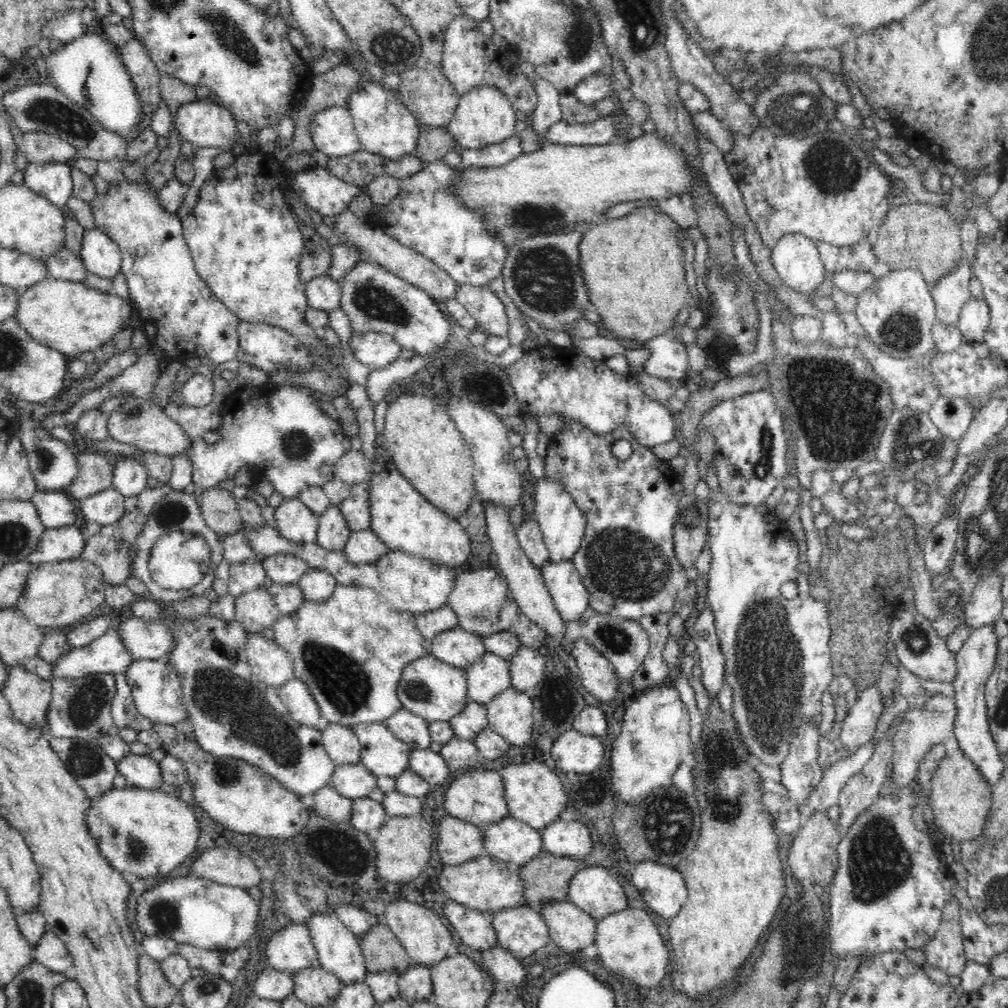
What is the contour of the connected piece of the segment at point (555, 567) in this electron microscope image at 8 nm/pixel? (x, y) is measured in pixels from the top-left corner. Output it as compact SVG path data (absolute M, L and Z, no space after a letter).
M548 561L539 569L560 617L565 622L579 621L590 606L590 595L574 563Z

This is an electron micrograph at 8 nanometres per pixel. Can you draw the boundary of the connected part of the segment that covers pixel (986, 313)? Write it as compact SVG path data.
M970 298L962 307L957 322L964 343L983 342L983 336L990 322L990 309L983 299Z

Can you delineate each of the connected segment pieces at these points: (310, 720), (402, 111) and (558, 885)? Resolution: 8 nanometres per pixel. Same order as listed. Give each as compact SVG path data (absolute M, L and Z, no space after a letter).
M294 678L278 689L285 711L292 719L300 725L317 727L321 710L305 682Z
M375 81L361 82L350 94L348 109L362 151L390 160L398 160L406 154L415 153L420 135L420 123L404 106L397 91L380 87Z
M542 850L520 869L526 904L540 911L546 903L568 900L568 887L577 872L578 860Z

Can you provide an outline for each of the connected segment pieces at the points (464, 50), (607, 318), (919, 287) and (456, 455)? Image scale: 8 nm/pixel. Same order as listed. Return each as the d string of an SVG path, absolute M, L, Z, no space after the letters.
M465 16L454 18L446 30L442 73L460 97L474 87L493 86L510 100L514 108L522 110L527 116L532 116L535 111L538 97L534 83L528 80L518 64L510 60L510 54L504 47L496 47L492 42L492 36L485 36L481 32L481 21Z
M646 206L644 208L636 208L636 210L632 210L630 214L623 217L612 219L602 218L600 222L591 223L590 228L582 235L579 267L582 268L582 274L584 274L584 283L592 282L592 284L586 284L586 289L589 290L589 301L593 304L594 310L600 315L600 327L606 330L609 337L616 337L618 339L631 338L632 340L637 340L639 343L645 344L647 341L652 340L654 336L660 336L660 334L665 334L666 332L670 333L674 329L673 324L676 322L678 314L680 314L680 308L687 302L690 302L690 292L684 276L684 252L680 248L678 239L676 238L676 233L680 230L678 227L676 221L673 221L671 217L663 211L660 211L659 208Z
M892 269L890 274L877 279L874 286L857 295L855 311L858 322L878 351L894 358L921 359L935 346L932 286L926 283L924 275L916 269Z
M405 390L385 413L382 443L389 450L400 474L422 497L452 519L464 515L477 493L473 478L471 448L445 409L435 407L436 399Z

